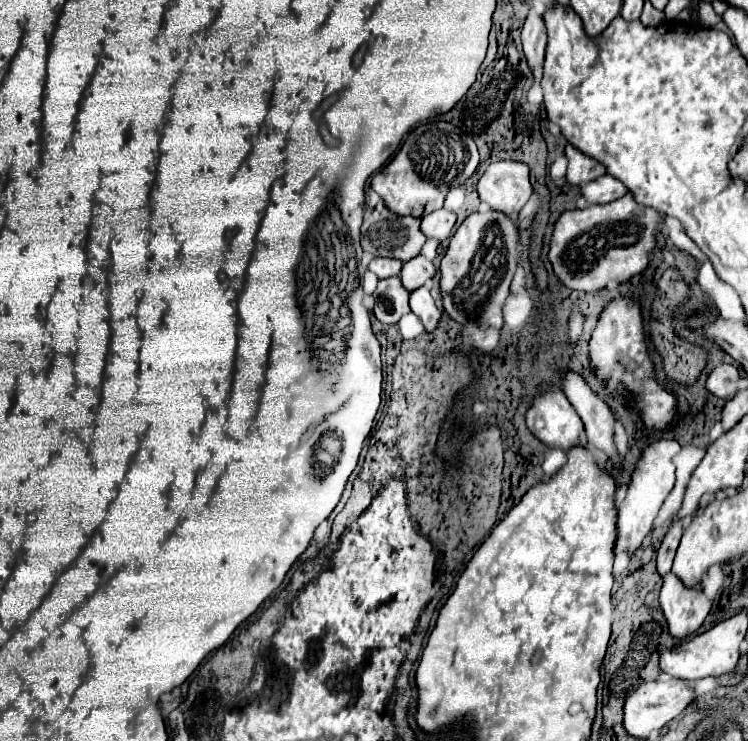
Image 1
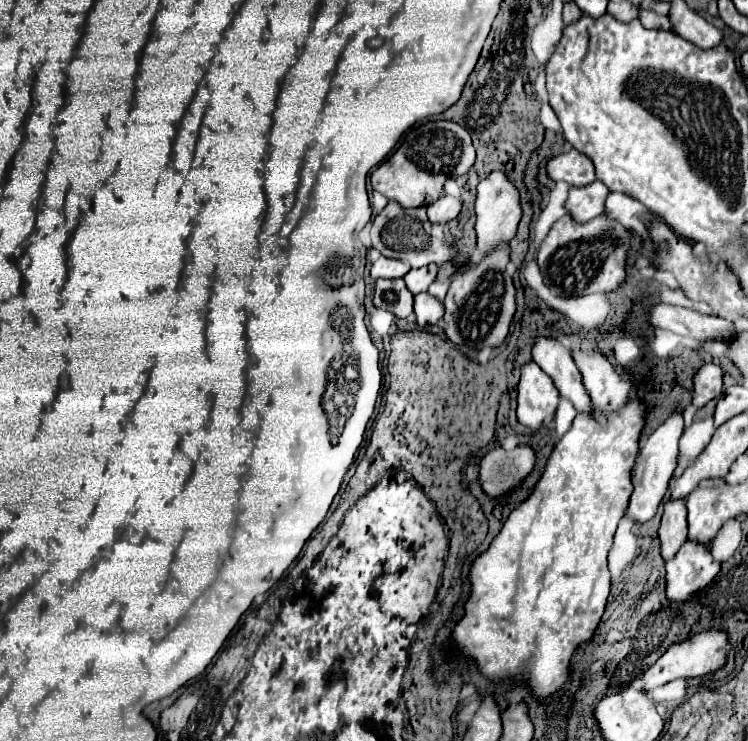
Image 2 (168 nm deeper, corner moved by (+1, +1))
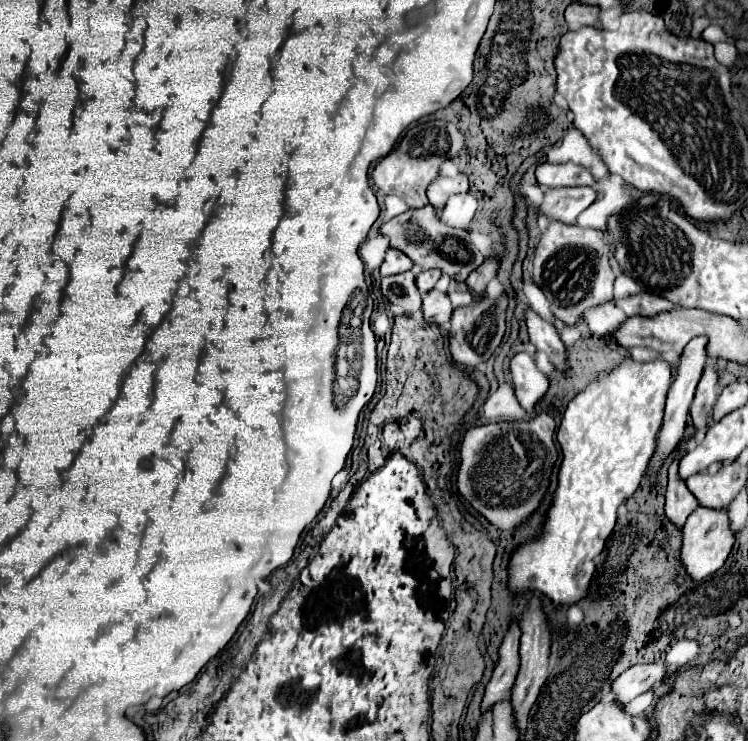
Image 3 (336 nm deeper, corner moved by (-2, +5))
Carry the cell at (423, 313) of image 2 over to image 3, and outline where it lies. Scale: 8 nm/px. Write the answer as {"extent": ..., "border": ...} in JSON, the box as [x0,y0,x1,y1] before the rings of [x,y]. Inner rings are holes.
{"extent":[423,290,453,326],"border":[[[431,290],[423,298],[423,314],[425,314],[425,320],[431,324],[439,324],[439,326],[447,324],[453,314],[453,306],[451,306],[449,296],[439,290]]]}

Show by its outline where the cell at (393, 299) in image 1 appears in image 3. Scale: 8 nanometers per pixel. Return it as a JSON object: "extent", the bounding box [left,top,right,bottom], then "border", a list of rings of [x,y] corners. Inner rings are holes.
{"extent":[381,272,421,314],"border":[[[413,272],[385,276],[381,282],[381,290],[391,304],[401,306],[407,314],[415,314],[421,310],[421,294],[415,286]]]}

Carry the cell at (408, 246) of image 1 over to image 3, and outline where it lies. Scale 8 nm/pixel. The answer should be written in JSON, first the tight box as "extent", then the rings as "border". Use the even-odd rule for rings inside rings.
{"extent":[381,204,485,282],"border":[[[429,204],[425,208],[409,210],[401,216],[391,218],[381,226],[381,232],[391,240],[391,248],[405,252],[419,270],[437,268],[457,282],[465,282],[467,276],[473,270],[477,270],[485,260],[483,254],[473,246],[469,234],[465,230],[457,230],[441,224]]]}

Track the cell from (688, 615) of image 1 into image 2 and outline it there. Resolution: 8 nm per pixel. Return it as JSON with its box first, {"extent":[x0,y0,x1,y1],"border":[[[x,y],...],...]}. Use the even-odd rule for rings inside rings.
{"extent":[666,540,720,602],"border":[[[690,540],[682,544],[680,552],[666,562],[666,596],[672,602],[688,602],[720,572],[720,564],[712,560],[708,548],[696,548]]]}

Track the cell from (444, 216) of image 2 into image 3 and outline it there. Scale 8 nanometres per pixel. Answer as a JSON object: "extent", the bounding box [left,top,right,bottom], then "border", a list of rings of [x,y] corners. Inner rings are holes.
{"extent":[427,174,469,206],"border":[[[457,174],[455,178],[437,176],[427,188],[427,198],[429,198],[429,204],[443,206],[451,194],[459,194],[459,192],[467,192],[467,190],[469,190],[469,184],[467,184],[465,174]]]}

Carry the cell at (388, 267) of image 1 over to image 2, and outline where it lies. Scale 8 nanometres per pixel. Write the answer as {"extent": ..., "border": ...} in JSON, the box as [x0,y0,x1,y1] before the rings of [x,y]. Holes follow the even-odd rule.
{"extent":[370,256,410,278],"border":[[[380,256],[370,268],[370,276],[372,278],[402,278],[408,270],[410,270],[408,264],[394,260],[394,258]]]}

